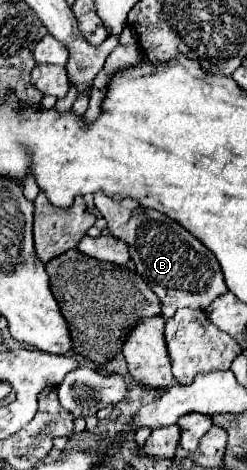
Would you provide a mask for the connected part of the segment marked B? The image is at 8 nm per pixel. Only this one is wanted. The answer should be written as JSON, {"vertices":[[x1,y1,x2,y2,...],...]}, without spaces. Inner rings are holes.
{"vertices":[[95,192,93,196,99,214,107,220,109,232,129,244,137,274,151,286,153,292,157,292,165,318,171,318,177,308,185,306,205,310,217,296,227,292,223,272,215,256,181,224,157,210,141,208,137,200,113,200,111,196,105,196,105,192]]}

